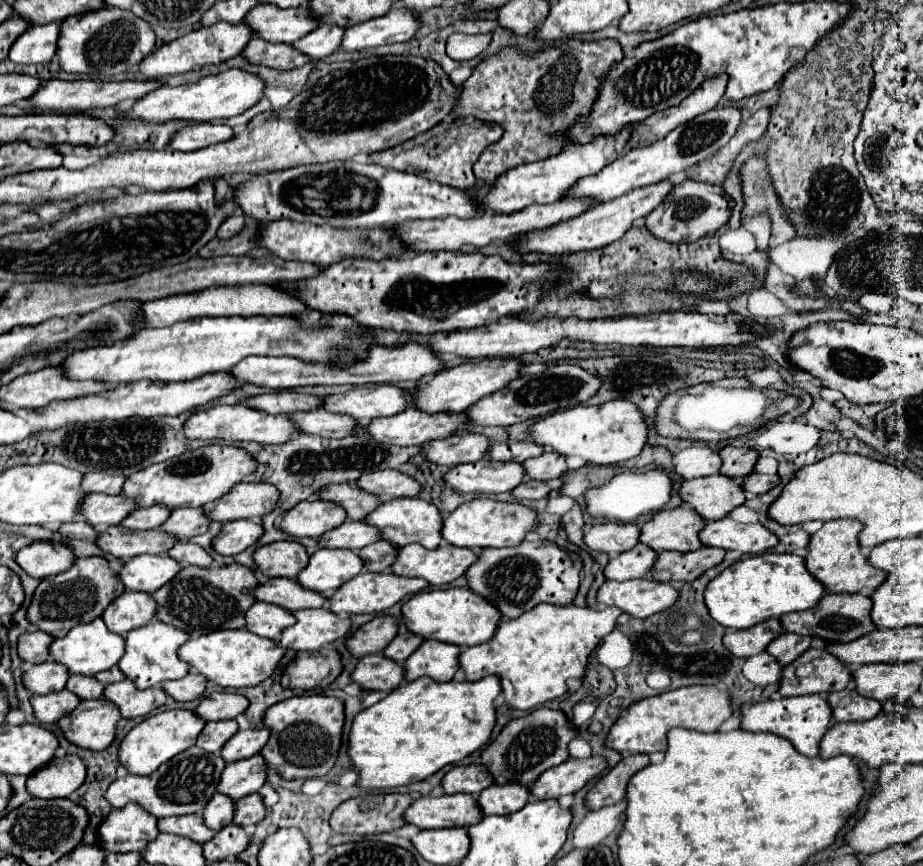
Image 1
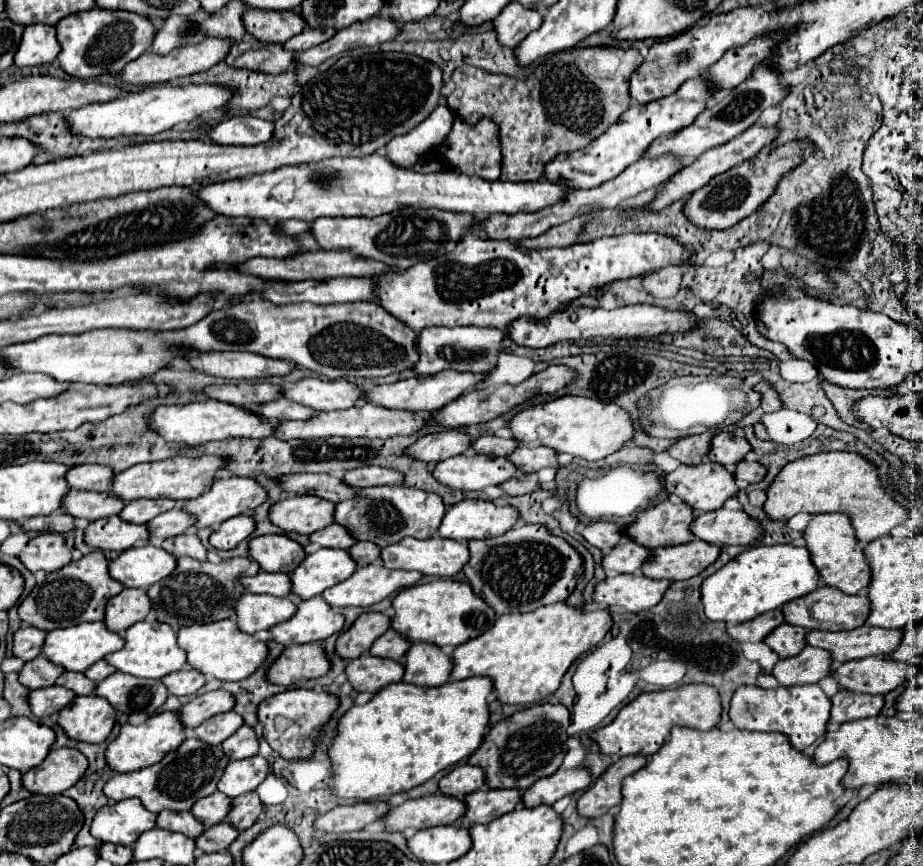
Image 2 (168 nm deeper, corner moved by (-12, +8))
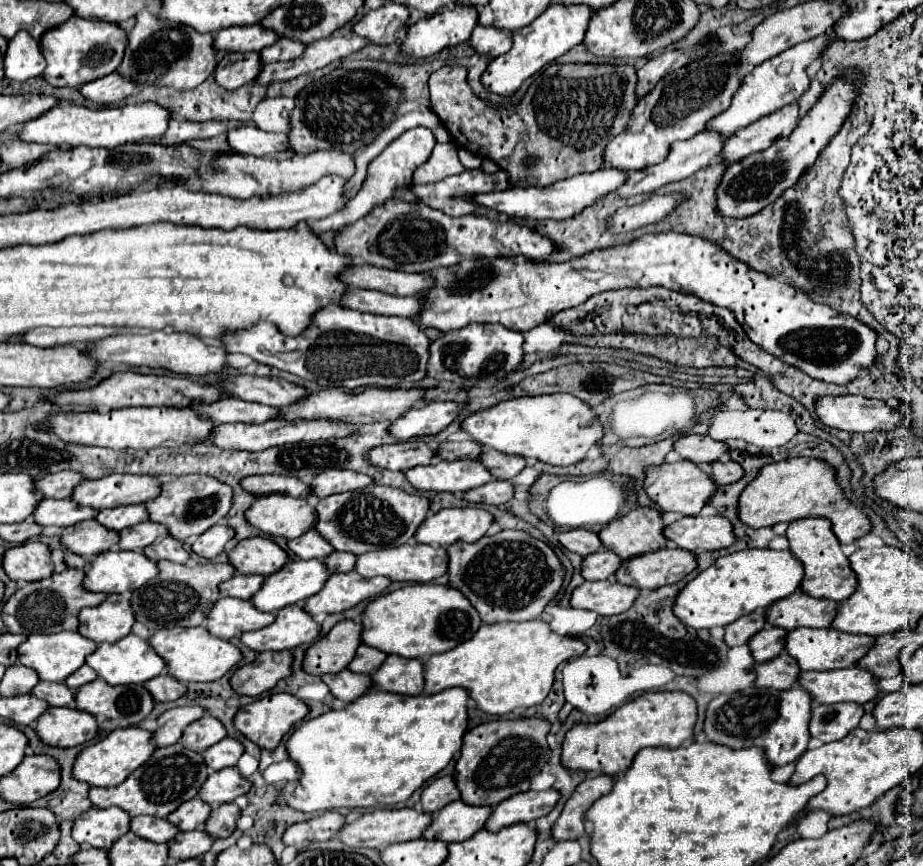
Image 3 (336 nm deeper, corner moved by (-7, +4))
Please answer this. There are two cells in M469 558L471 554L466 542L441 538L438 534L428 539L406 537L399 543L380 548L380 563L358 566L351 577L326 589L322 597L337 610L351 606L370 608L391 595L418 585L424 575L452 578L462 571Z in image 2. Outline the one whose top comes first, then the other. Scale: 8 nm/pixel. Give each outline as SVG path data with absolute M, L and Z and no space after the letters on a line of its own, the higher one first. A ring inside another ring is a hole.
M438 534L428 539L406 537L401 539L399 543L380 548L380 560L384 567L405 571L419 571L423 576L433 575L433 577L439 578L452 578L457 575L467 565L469 558L471 558L471 554L466 542L441 538Z
M380 561L380 563L375 562L375 564L371 565L358 566L351 577L336 583L336 585L333 585L330 589L326 589L326 591L322 593L322 597L326 599L331 608L337 610L351 606L370 608L391 595L396 595L402 590L418 585L422 577L423 574L420 574L419 571L389 569L388 567L384 567Z

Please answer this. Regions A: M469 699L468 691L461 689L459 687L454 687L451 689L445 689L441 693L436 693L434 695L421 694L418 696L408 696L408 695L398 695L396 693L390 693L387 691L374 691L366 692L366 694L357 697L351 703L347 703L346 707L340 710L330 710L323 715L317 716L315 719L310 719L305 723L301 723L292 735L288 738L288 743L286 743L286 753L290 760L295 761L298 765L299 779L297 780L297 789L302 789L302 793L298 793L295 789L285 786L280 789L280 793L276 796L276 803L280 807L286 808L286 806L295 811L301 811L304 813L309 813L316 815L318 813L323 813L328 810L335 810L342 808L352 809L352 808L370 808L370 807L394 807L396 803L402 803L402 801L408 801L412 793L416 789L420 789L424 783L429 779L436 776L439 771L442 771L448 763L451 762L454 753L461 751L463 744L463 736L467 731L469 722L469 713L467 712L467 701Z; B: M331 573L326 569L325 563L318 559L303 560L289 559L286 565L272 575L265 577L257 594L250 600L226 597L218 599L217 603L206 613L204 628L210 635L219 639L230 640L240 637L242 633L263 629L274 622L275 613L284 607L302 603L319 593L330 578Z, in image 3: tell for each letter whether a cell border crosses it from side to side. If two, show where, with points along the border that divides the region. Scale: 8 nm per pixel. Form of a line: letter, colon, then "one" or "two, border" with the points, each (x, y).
A: one
B: two, border (248, 601), (258, 610), (274, 614)

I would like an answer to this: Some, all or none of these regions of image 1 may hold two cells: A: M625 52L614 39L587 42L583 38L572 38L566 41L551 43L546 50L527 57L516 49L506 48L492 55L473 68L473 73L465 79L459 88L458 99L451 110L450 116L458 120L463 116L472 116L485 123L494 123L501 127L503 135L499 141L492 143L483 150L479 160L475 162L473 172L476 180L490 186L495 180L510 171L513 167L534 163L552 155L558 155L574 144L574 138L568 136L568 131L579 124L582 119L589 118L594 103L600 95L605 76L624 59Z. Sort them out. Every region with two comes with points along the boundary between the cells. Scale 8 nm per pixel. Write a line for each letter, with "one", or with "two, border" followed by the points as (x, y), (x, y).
A: one

